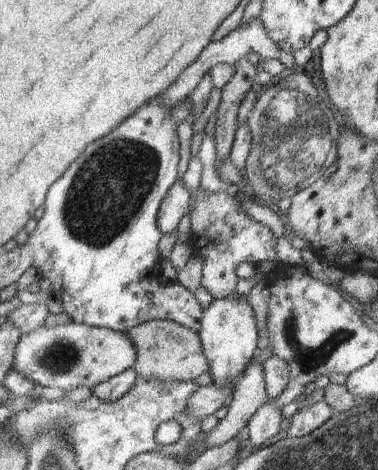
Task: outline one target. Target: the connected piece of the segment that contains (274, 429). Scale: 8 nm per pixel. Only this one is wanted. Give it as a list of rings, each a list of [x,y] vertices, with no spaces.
[[[273,400],[264,404],[258,413],[250,420],[247,426],[249,438],[247,444],[260,449],[267,440],[277,436],[281,432],[281,409]]]

